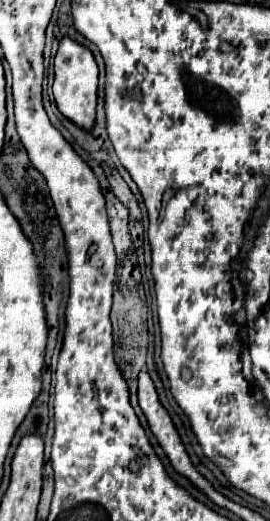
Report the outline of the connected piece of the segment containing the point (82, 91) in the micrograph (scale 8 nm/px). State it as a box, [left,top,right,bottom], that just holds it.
[53,36,97,130]

